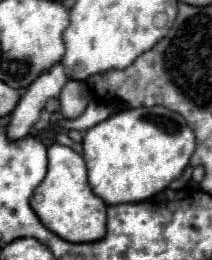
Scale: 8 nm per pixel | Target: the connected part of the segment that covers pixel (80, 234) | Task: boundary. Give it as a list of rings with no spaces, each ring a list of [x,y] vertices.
[[[54,143],[48,147],[48,175],[36,187],[30,205],[52,233],[70,243],[100,241],[106,233],[106,203],[92,193],[82,155],[66,145]]]

